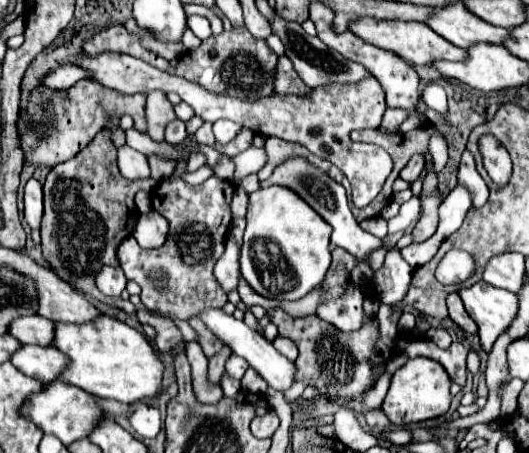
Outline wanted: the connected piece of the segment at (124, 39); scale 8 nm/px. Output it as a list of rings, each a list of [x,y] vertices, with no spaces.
[[[109,26],[109,28],[103,28],[101,32],[97,32],[95,36],[91,36],[89,40],[83,42],[83,50],[89,52],[89,54],[99,54],[103,50],[123,52],[123,54],[131,54],[135,58],[141,58],[141,60],[149,62],[151,66],[155,66],[155,68],[170,71],[169,62],[163,60],[164,58],[155,58],[153,52],[145,50],[141,46],[141,40],[135,34],[127,32],[125,26]]]

